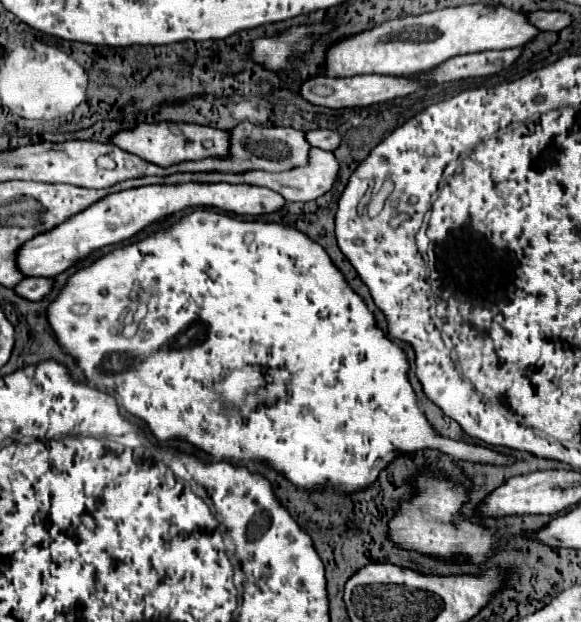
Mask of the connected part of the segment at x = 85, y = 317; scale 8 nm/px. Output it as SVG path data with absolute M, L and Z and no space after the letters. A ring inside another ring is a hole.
M196 210L196 212L192 212L192 214L188 214L188 216L184 216L184 218L180 218L176 224L172 224L172 228L168 228L168 230L160 230L160 232L156 232L154 236L150 236L150 238L146 238L146 240L142 240L142 242L136 242L136 244L130 244L130 246L126 246L126 248L118 248L118 250L114 250L114 252L110 252L110 254L106 254L104 258L100 258L98 262L94 262L92 266L88 266L88 268L80 268L70 280L68 280L68 284L66 284L66 288L60 292L60 296L48 306L48 322L50 322L50 326L52 326L52 330L54 330L54 334L56 334L56 338L58 338L58 342L66 348L66 352L68 354L72 354L74 358L76 358L76 362L78 362L78 366L84 370L84 380L86 380L86 384L90 384L90 386L94 386L94 388L102 388L102 390L116 390L118 392L118 398L120 398L120 402L124 404L124 408L128 410L128 412L132 412L134 416L138 416L138 418L142 418L146 424L148 424L148 428L152 430L152 434L158 438L158 440L170 440L170 436L174 436L174 438L186 438L190 444L194 444L194 446L198 446L198 448L202 448L204 452L210 456L214 460L222 460L222 458L230 458L231 461L234 462L242 462L247 463L249 461L258 461L260 458L262 460L268 460L272 466L278 466L278 470L294 484L294 486L298 486L298 488L308 488L308 490L320 490L320 488L324 488L324 486L328 486L328 482L330 482L330 486L334 486L334 488L338 488L340 492L356 492L356 490L362 490L362 488L366 488L368 484L372 484L376 478L378 478L378 474L380 474L380 470L382 468L386 468L386 464L392 460L392 458L396 458L400 452L416 452L416 450L420 450L420 448L434 448L434 450L440 450L440 452L446 452L446 454L450 454L452 458L456 458L456 460L468 460L468 462L482 462L482 464L494 464L494 466L510 466L510 464L514 464L516 460L510 456L510 454L502 454L502 452L496 452L496 450L492 450L492 448L486 448L486 446L474 446L474 444L466 444L466 442L454 442L454 440L450 440L450 438L442 438L442 436L438 436L436 432L434 432L434 428L428 424L428 420L424 418L424 414L422 414L422 410L418 408L418 404L416 404L416 398L414 398L414 390L412 390L412 386L410 386L410 382L408 382L408 376L406 376L406 372L408 372L408 362L406 362L406 354L390 340L390 338L386 338L384 334L382 334L382 330L376 326L376 318L374 318L374 314L366 308L366 304L364 304L364 300L348 286L348 282L344 280L344 276L340 274L340 270L330 262L330 258L328 258L328 254L324 252L324 248L320 246L320 244L316 244L316 242L312 242L310 238L306 238L302 232L298 232L298 230L294 230L294 228L288 228L288 226L284 226L284 224L268 224L268 222L244 222L244 220L240 220L240 218L234 218L234 216L228 216L228 214L218 214L218 212L212 212L212 210ZM134 286L140 286L140 288L144 288L144 290L148 290L152 296L150 296L150 308L148 308L148 314L146 314L146 318L144 318L144 322L140 324L140 332L138 332L138 336L134 336L134 338L126 338L126 336L122 336L122 332L116 328L116 324L122 320L122 316L124 316L124 312L130 308L130 304L132 304L132 298L130 298L130 288L134 288ZM250 364L256 364L256 366L260 366L260 370L262 370L262 374L266 376L266 382L264 382L264 386L260 388L260 392L258 392L258 402L256 402L256 406L248 412L248 418L244 418L242 416L242 408L238 406L238 404L232 404L232 402L228 402L222 394L218 394L216 390L214 390L214 382L218 382L220 378L224 378L224 376L228 376L230 372L234 372L234 370L240 370L240 368L244 368L244 366L250 366Z

